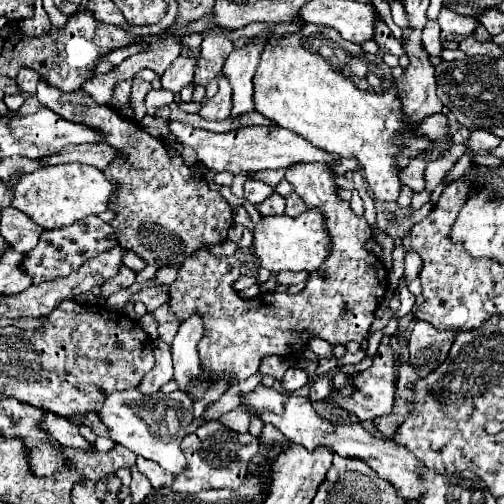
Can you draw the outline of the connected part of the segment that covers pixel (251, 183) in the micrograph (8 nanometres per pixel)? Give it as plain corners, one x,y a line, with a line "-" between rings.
248,177
248,181
246,181
246,185
244,185
244,199
248,199
252,205
262,203
262,201
268,199
272,193
274,193
272,187
268,187
266,183
254,181
254,179
250,179
250,177

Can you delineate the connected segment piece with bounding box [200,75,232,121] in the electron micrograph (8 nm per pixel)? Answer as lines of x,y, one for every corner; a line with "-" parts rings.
222,75
218,79
218,93
202,105
200,115
208,121
224,121
228,117
228,111
232,111
232,87

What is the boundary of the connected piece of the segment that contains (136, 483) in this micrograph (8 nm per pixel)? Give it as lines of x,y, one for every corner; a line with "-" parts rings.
134,465
130,467
130,475
132,475
132,483
130,483
132,501
134,501
134,503
140,503
140,501
150,493
152,485
150,485
150,481
148,481
140,471
136,471

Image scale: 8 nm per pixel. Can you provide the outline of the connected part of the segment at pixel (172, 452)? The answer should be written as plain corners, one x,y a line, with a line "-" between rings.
138,389
116,391
108,395
96,415
106,425
108,437
114,443
158,463
168,473
180,473
186,467
186,459
180,449
182,435
186,435
186,427
192,423
192,399
186,393
172,391
166,395
158,391
152,395
142,395

